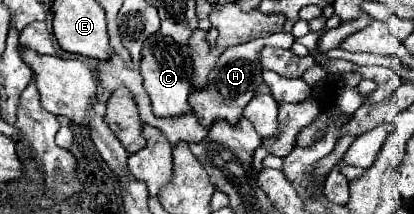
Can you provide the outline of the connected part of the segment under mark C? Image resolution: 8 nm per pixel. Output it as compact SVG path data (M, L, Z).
M161 33L149 37L147 43L143 43L143 61L139 63L139 71L143 75L143 85L151 97L151 107L155 117L167 119L191 113L189 95L193 89L191 83L193 63L191 63L191 49L187 45L179 45Z

